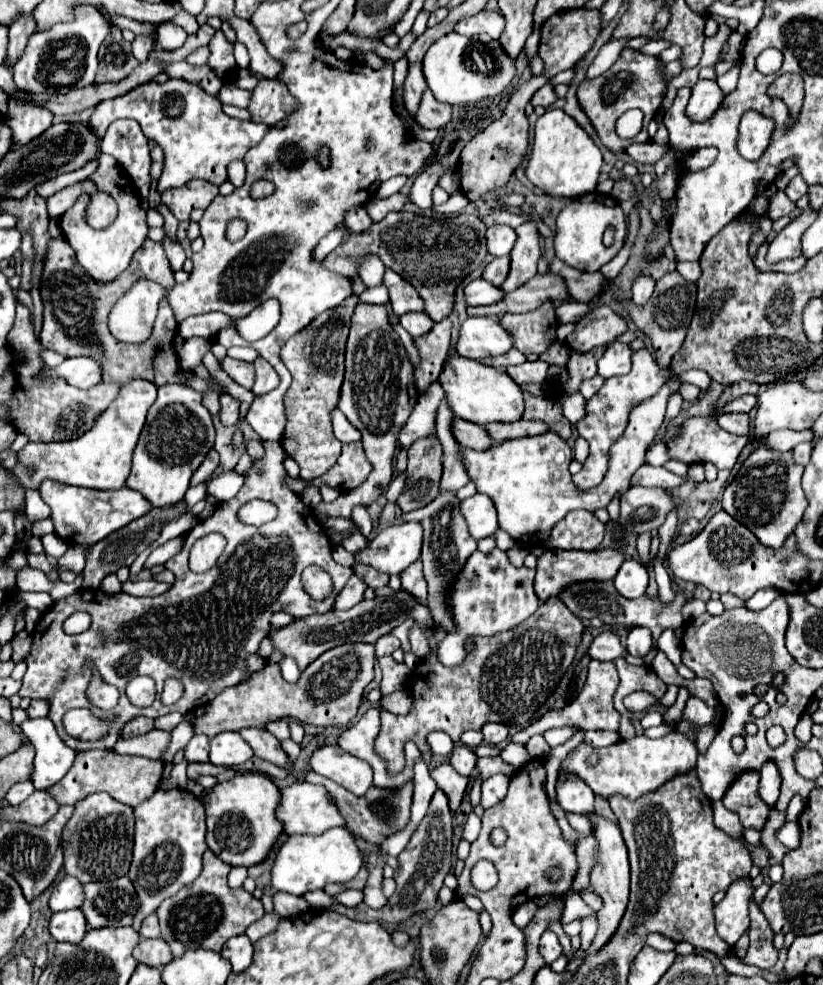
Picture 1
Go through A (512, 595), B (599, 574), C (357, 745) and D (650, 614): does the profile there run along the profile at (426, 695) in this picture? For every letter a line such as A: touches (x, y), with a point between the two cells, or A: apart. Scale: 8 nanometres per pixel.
A: touches (511, 628)
B: touches (549, 598)
C: touches (403, 749)
D: touches (569, 608)

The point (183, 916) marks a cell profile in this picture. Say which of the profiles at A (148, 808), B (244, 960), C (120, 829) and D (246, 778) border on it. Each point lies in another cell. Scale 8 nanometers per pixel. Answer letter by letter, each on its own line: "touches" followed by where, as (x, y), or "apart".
A: touches (186, 885)
B: touches (228, 940)
C: apart
D: touches (219, 857)

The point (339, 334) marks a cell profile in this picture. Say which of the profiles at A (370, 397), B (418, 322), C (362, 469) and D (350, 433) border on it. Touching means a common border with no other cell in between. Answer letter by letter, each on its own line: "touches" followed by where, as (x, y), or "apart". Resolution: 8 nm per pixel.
A: touches (344, 355)
B: apart
C: touches (331, 466)
D: touches (332, 428)

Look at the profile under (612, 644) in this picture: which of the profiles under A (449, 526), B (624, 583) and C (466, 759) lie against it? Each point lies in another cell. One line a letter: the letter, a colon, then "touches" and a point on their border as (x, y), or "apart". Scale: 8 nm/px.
A: apart
B: apart
C: apart

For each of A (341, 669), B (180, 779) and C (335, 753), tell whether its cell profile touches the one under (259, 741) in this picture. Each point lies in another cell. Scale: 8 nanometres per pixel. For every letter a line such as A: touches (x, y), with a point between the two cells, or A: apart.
A: touches (252, 727)
B: apart
C: apart

